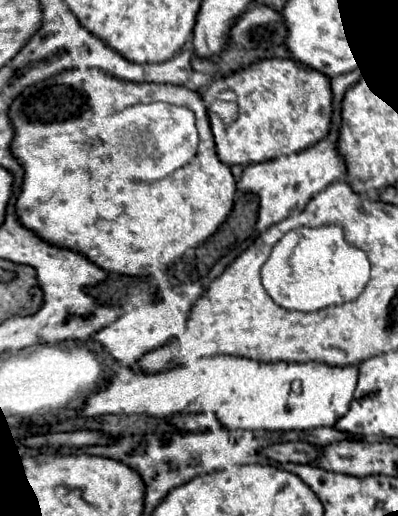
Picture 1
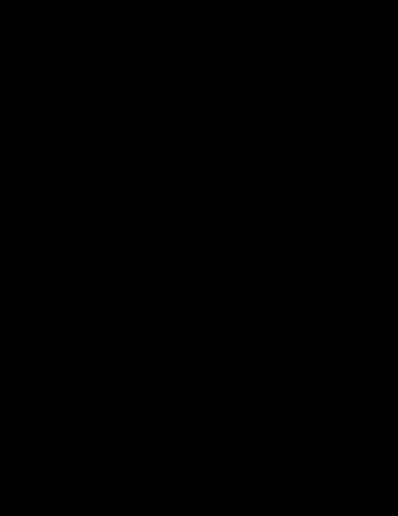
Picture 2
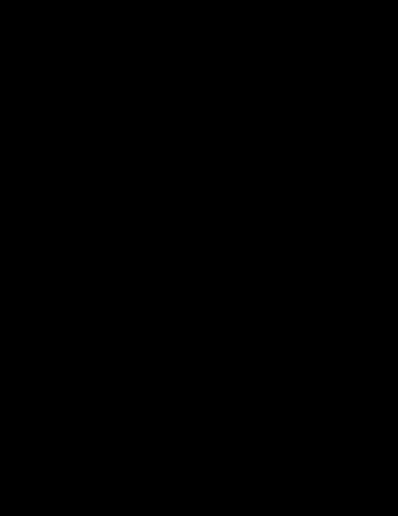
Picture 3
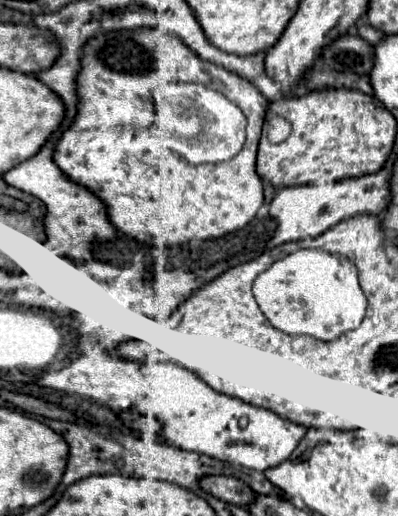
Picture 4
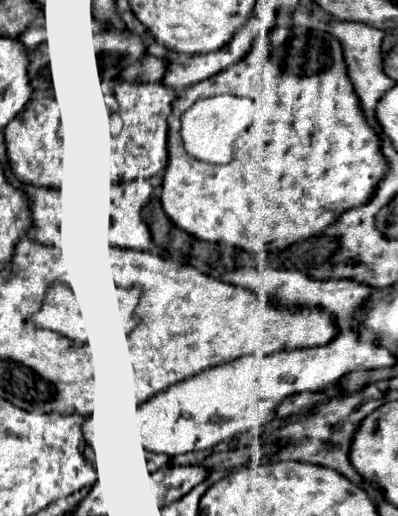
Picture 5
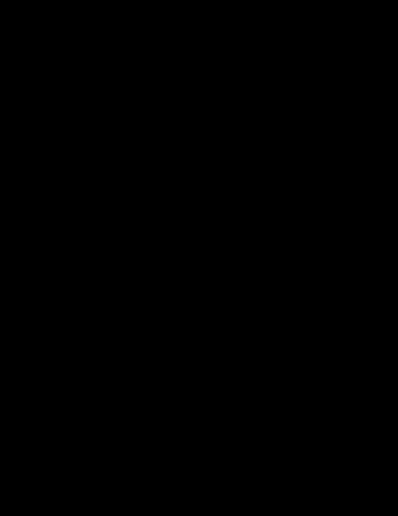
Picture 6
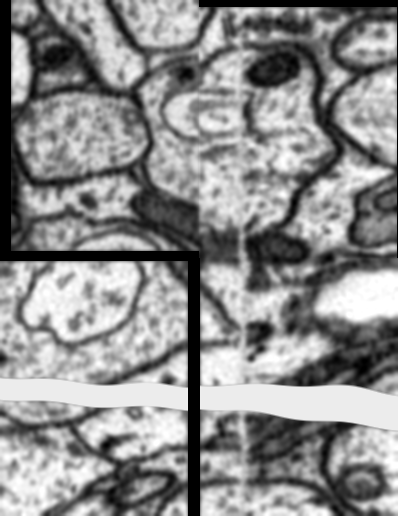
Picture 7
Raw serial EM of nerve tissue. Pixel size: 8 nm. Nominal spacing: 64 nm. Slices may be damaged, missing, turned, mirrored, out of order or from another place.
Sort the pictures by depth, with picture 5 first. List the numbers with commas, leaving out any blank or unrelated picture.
5, 1, 4, 7

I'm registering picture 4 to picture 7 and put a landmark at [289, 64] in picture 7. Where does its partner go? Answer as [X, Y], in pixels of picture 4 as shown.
[113, 58]

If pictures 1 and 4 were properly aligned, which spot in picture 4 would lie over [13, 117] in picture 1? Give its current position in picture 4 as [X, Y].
[79, 50]

